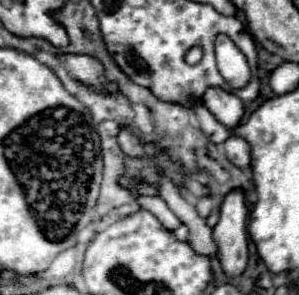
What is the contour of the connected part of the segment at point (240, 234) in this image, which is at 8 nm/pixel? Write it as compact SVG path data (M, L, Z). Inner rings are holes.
M242 188L226 194L220 206L220 220L214 226L214 240L220 248L220 264L228 276L244 272L248 262L248 206Z

